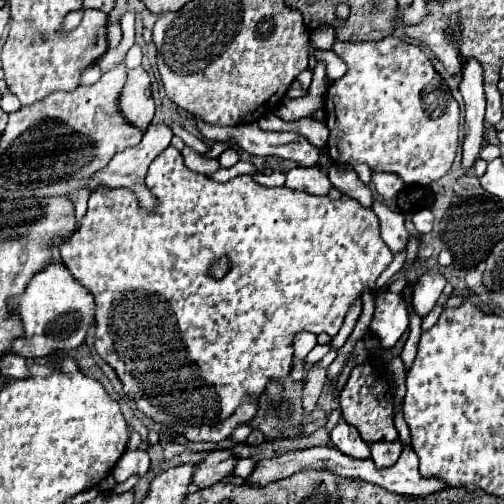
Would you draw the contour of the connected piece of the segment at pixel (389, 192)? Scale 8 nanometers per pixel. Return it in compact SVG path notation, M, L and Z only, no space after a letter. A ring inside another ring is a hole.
M372 173L372 181L384 199L392 199L404 187L404 181L392 173Z

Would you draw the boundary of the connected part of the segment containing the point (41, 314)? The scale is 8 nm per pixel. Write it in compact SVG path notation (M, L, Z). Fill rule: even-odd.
M52 263L38 273L28 283L28 289L12 301L12 307L18 309L26 331L24 339L16 339L12 347L24 357L44 357L74 349L84 343L88 329L96 323L96 303L92 293L78 279L72 279L72 273L64 263Z

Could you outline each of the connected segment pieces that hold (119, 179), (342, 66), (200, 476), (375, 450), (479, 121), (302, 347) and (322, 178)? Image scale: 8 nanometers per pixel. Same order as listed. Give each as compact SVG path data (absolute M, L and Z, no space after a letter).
M158 123L150 125L148 131L144 131L142 141L136 147L128 147L122 153L118 153L102 171L92 175L84 185L92 191L98 185L104 187L126 187L134 193L148 191L144 185L146 169L148 165L170 145L174 133L168 125Z
M316 49L314 51L314 59L316 61L322 61L326 65L326 77L330 81L336 81L336 79L340 79L346 73L346 63L340 57L336 57L332 51Z
M218 449L218 451L212 451L198 467L196 467L196 475L192 479L192 483L202 489L202 487L208 487L216 481L222 481L226 477L232 475L234 471L234 465L236 465L236 457L232 453L232 449Z
M380 441L380 443L372 443L370 451L372 451L372 461L376 463L376 467L392 467L400 457L402 443L400 441L392 441L392 443Z
M470 57L462 65L460 73L460 93L466 103L466 135L462 145L462 165L472 169L484 141L484 111L486 111L486 97L484 97L484 75L480 63Z
M302 331L294 337L294 357L304 361L304 357L314 349L316 345L316 335L314 333L308 333L308 331Z
M318 165L312 167L294 167L286 175L286 187L288 189L298 189L310 195L326 195L330 191L330 179L326 171Z

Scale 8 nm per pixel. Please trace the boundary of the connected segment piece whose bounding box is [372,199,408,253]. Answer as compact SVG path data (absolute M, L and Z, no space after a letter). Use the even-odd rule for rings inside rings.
M378 199L372 203L372 209L376 217L380 219L382 241L392 249L392 253L398 253L400 249L404 249L408 241L408 231L404 227L404 215L398 211L392 211L386 203Z

